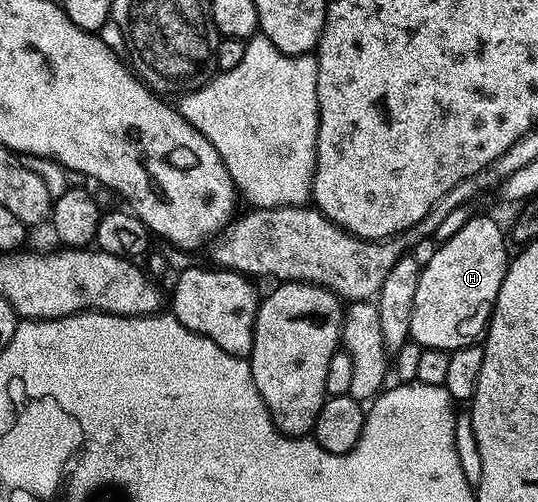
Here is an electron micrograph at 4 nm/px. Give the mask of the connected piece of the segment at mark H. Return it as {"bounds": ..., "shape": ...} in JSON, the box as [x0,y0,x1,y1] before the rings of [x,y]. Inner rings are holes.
{"bounds":[410,218,509,351],"shape":[[[471,218],[444,246],[439,246],[431,254],[428,262],[422,263],[419,271],[419,283],[417,284],[417,296],[413,296],[413,320],[411,321],[410,341],[416,342],[419,348],[437,348],[438,350],[452,351],[460,350],[462,346],[476,345],[484,337],[487,329],[487,323],[491,320],[491,313],[495,307],[497,300],[497,292],[501,292],[501,284],[505,280],[505,272],[507,271],[507,263],[509,261],[509,253],[507,254],[508,239],[505,237],[505,230],[498,226],[491,218]]]}

